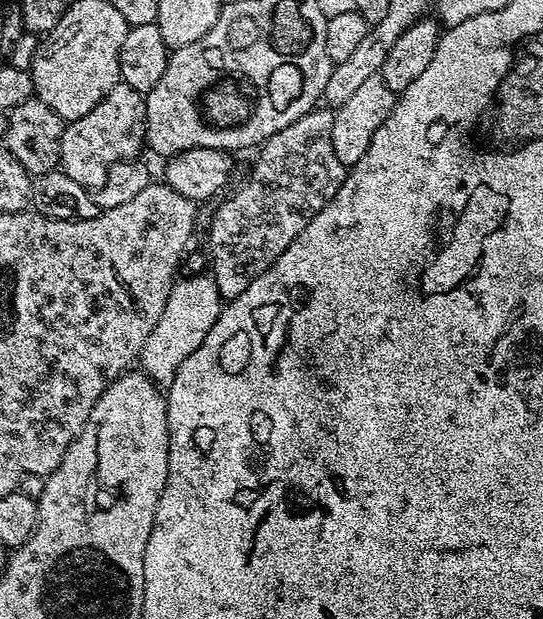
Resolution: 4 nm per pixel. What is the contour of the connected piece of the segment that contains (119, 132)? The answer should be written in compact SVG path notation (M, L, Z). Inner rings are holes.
M123 82L116 84L90 114L65 123L60 151L60 168L65 176L89 190L99 190L110 170L118 162L134 160L146 144L148 124L144 113L144 96Z

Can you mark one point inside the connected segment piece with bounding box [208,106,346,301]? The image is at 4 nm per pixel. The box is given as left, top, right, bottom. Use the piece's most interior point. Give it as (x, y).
(298, 172)

